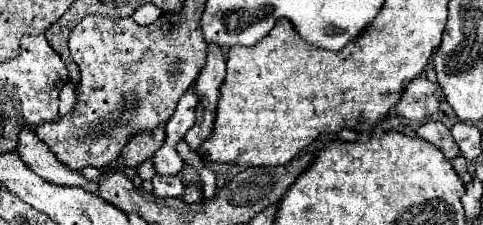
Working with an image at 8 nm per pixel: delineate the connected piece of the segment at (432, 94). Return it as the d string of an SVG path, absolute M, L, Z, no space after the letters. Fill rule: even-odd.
M420 75L406 85L396 111L406 119L422 121L422 119L438 113L440 99L438 99L436 91L438 91L438 85L430 83L426 77Z

